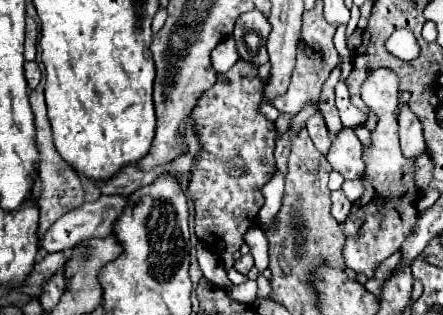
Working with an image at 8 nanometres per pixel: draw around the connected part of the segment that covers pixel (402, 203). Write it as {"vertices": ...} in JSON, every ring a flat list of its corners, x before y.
{"vertices":[[379,68,375,70,361,88,363,102,375,112,377,126,371,132,371,144,363,146,363,162,367,166,363,176,365,192,361,198,357,198,351,206,351,212,347,220,341,224,345,234,345,246,343,246,343,258,345,266,357,274,365,274,367,278,373,278,377,266,387,260,391,254,395,254,403,240,411,236,415,220,419,216,417,212,417,198,421,194,417,182,415,182,415,160,407,160,399,148,399,134,397,134,397,76,387,70]]}

